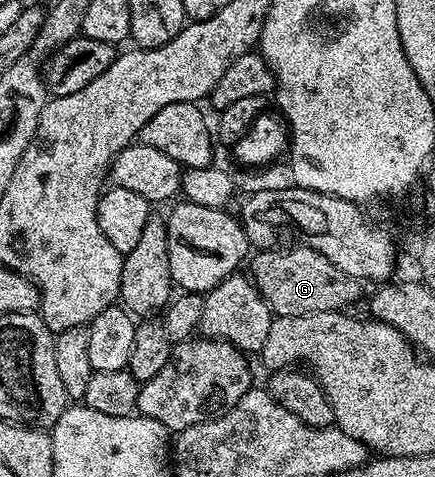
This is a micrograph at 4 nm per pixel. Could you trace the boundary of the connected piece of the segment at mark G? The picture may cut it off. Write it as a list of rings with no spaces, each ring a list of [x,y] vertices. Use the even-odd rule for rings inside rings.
[[[299,244],[291,250],[278,249],[258,250],[248,262],[249,277],[262,293],[262,299],[269,304],[271,314],[283,318],[312,312],[345,311],[361,296],[363,283],[348,276],[348,272],[340,272],[332,260],[320,256],[320,252],[311,246]]]

